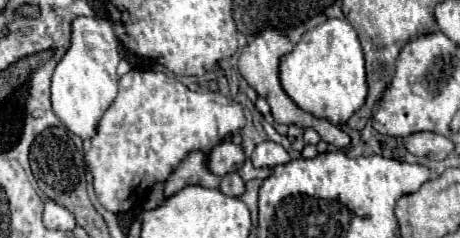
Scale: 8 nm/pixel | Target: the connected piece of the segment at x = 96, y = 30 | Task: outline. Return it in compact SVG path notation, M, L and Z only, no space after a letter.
M78 16L72 20L70 48L58 62L52 74L52 108L60 122L80 138L92 136L96 124L108 104L116 98L118 92L118 68L120 50L118 38L114 36L112 24L106 18L84 18Z

